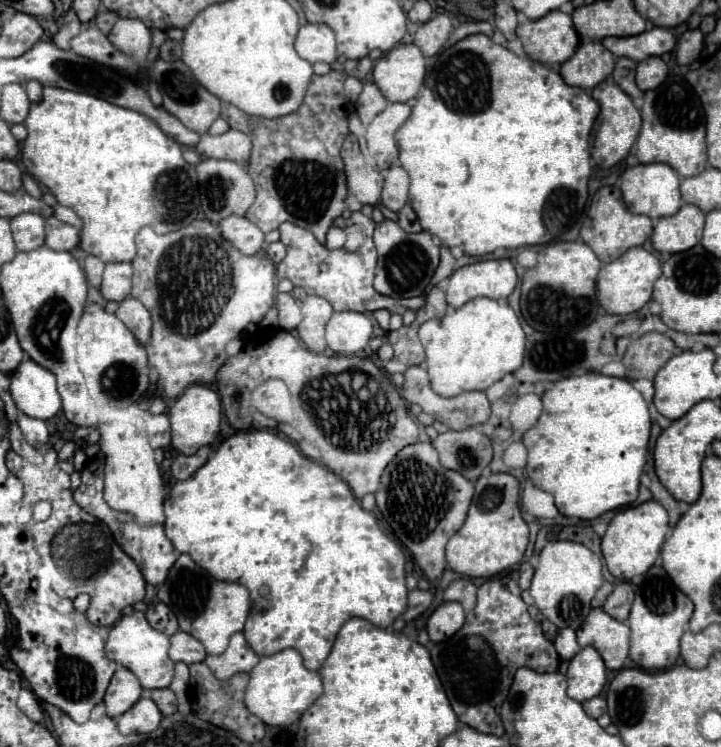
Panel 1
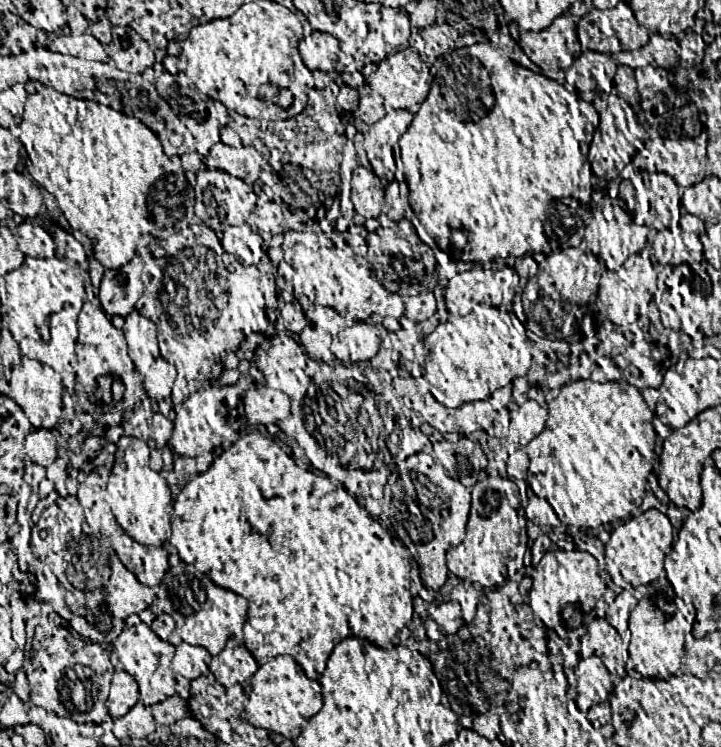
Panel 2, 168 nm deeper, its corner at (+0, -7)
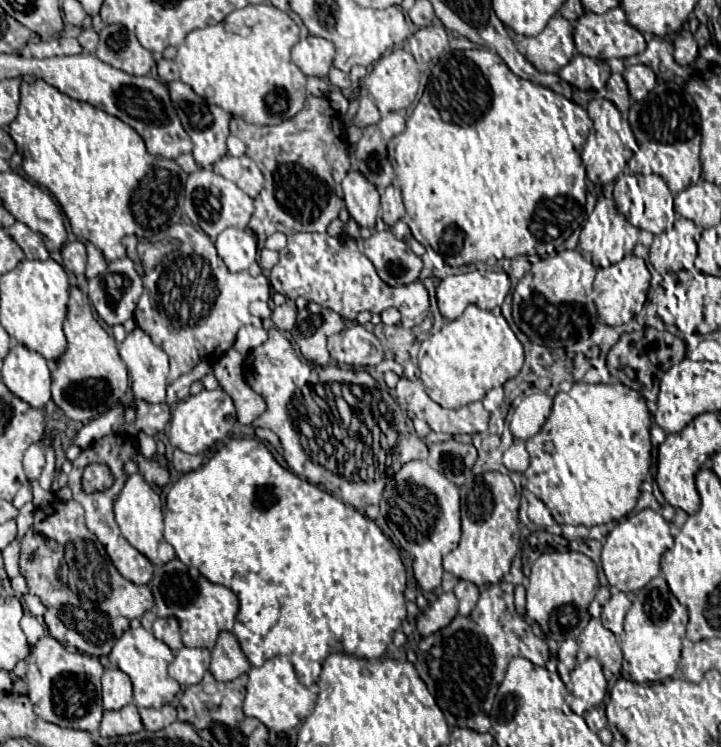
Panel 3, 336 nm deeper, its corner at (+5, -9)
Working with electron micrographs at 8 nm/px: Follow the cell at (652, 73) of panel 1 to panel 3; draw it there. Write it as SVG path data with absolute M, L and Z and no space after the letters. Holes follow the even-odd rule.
M631 65L623 71L623 77L627 79L629 85L629 93L633 99L643 99L647 97L647 93L655 87L655 73L645 67L645 65Z

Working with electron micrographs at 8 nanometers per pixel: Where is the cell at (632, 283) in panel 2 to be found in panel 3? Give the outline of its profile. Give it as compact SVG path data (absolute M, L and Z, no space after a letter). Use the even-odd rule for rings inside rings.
M627 255L627 257L623 257L623 261L607 267L607 269L599 269L595 283L593 283L593 301L597 305L597 313L599 313L601 321L605 321L607 325L627 323L633 315L641 311L641 307L647 299L649 281L651 281L651 273L649 273L645 261L635 255Z

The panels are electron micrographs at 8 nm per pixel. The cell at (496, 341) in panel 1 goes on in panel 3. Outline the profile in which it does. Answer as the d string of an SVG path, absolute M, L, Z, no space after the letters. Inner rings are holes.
M475 305L465 313L441 327L419 349L419 371L427 395L445 409L459 409L463 405L481 401L493 387L501 387L507 379L515 377L524 364L524 348L515 337L507 321L491 311Z

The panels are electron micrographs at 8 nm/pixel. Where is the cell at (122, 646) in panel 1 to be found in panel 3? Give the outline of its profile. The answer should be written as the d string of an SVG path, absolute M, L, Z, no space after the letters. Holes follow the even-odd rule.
M143 627L127 629L109 653L109 661L113 661L123 673L127 673L133 683L133 703L137 707L153 707L153 709L163 707L163 703L171 703L181 689L181 685L167 673L167 665L171 659L173 659L171 649L163 641L155 639L153 633Z

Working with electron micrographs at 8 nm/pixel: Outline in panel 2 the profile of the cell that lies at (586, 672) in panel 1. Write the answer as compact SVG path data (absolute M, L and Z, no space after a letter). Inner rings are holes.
M588 657L578 663L574 669L576 675L576 705L582 713L586 713L592 705L602 703L610 693L610 675L604 669L600 657Z

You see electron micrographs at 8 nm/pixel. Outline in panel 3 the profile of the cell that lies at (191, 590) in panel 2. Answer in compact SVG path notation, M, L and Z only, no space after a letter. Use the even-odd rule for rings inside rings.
M177 557L155 569L151 593L155 597L157 617L175 617L179 621L185 647L213 649L221 631L233 631L235 615L239 611L237 595L223 585L207 581L195 567L183 565Z

